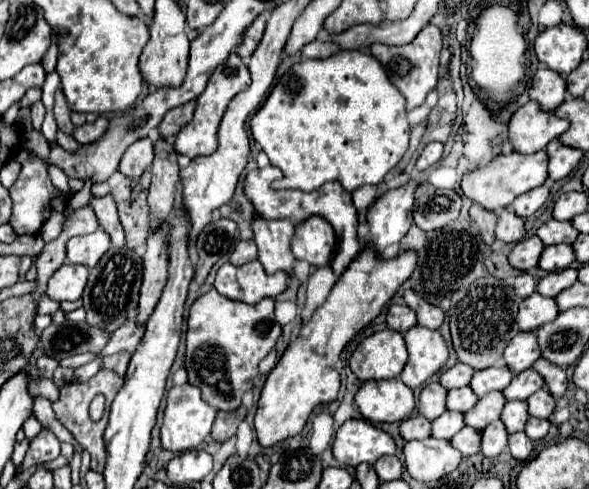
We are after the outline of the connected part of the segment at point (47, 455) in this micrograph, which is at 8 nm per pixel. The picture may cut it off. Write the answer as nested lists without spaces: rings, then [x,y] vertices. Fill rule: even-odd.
[[[41,429],[37,437],[33,437],[29,441],[29,449],[27,449],[27,457],[23,463],[23,469],[27,469],[29,465],[39,465],[39,463],[49,463],[53,459],[59,457],[59,439],[47,431]]]

